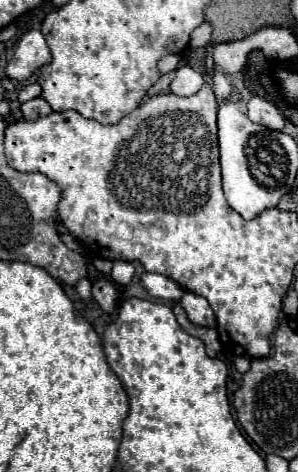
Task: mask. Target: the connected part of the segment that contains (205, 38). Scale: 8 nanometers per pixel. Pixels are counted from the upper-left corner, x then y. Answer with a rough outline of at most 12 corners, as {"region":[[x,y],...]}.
{"region":[[203,22],[191,34],[193,48],[211,48],[211,24]]}

